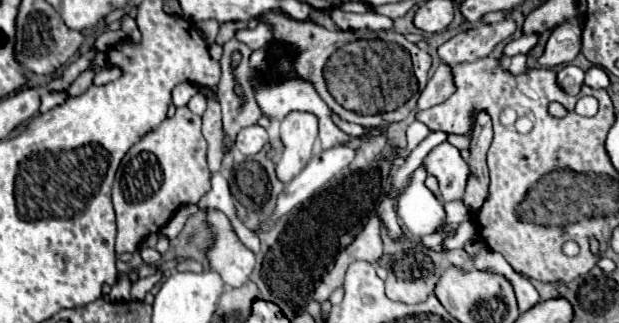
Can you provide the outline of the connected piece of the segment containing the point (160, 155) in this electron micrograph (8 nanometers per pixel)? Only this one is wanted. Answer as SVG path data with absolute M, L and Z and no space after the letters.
M179 107L175 117L137 141L121 159L113 185L113 207L117 213L117 255L135 253L137 245L151 233L159 233L173 213L187 203L197 205L211 189L207 165L207 143L201 135L201 117Z

